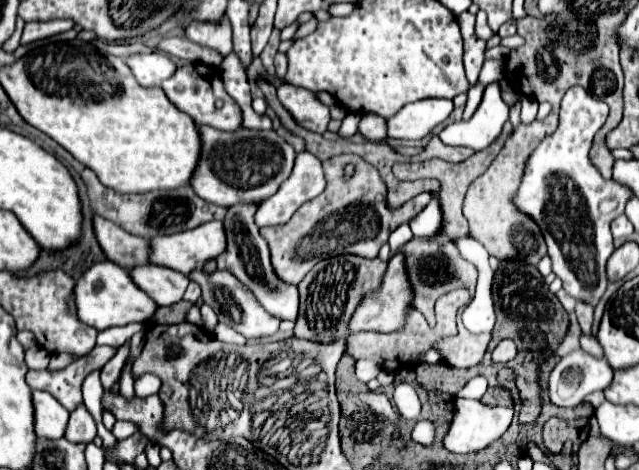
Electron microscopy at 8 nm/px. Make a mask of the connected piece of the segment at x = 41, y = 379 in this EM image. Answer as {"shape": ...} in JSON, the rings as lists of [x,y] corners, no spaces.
{"shape":[[[95,347],[89,355],[75,359],[69,367],[59,369],[59,371],[29,371],[27,373],[27,383],[31,389],[43,389],[49,391],[63,407],[73,411],[81,401],[81,383],[83,379],[95,371],[101,369],[107,361],[115,357],[117,349],[115,347]]]}

